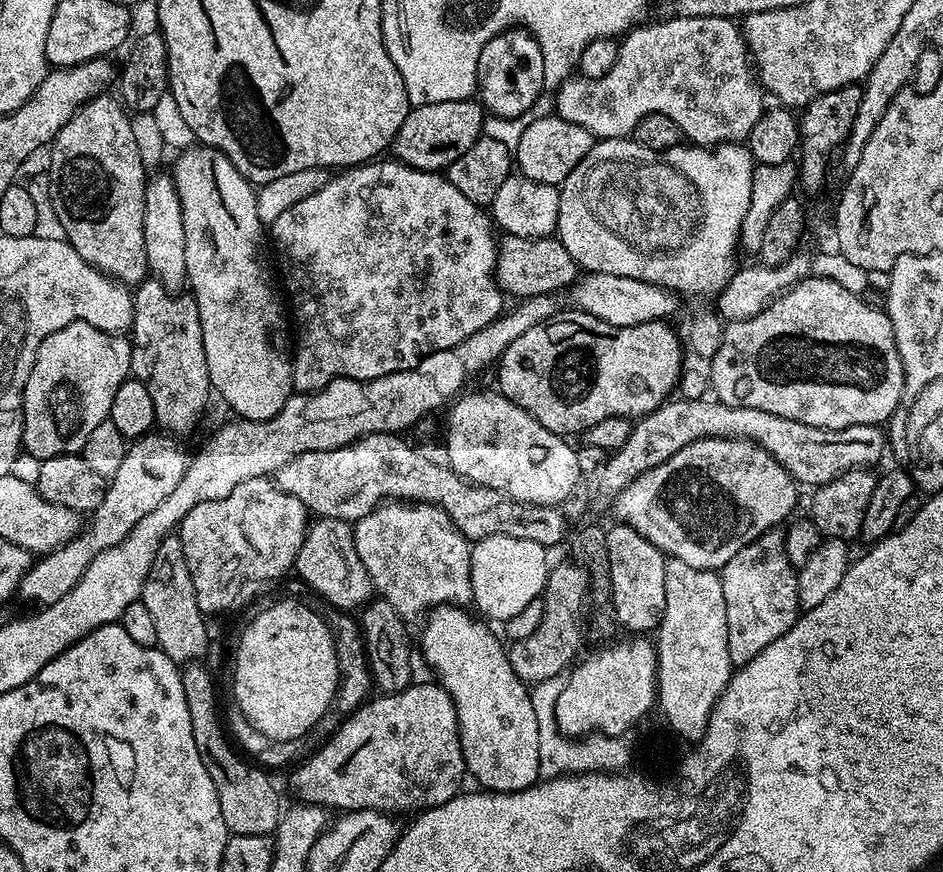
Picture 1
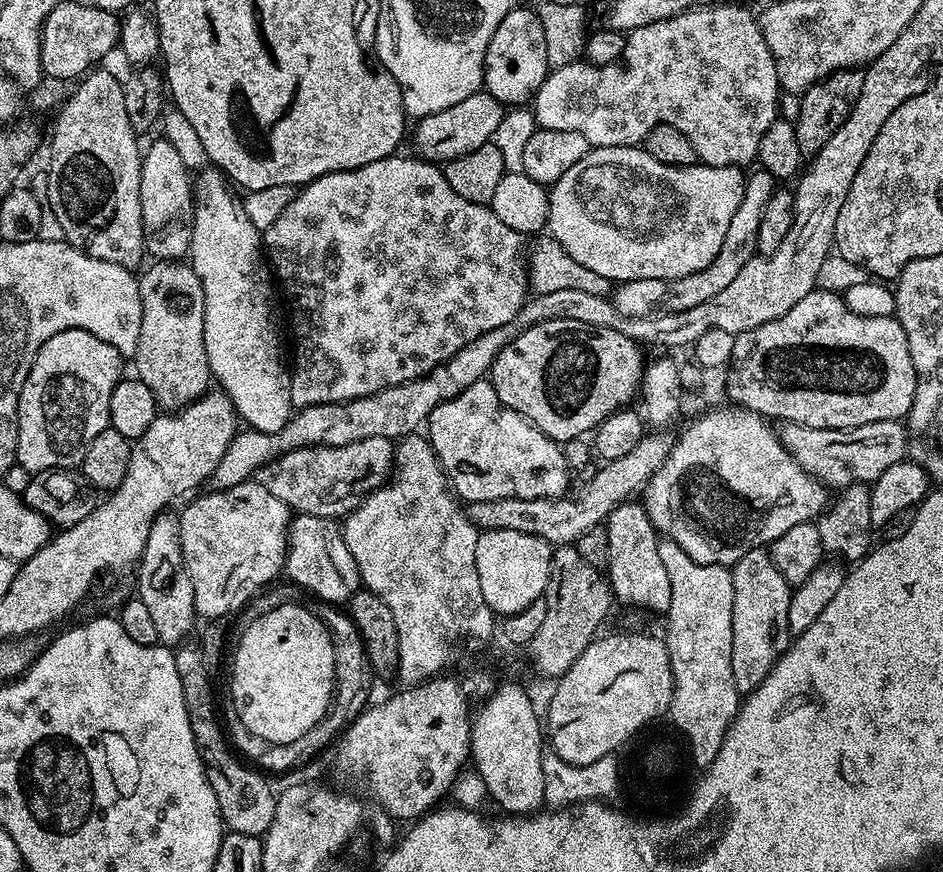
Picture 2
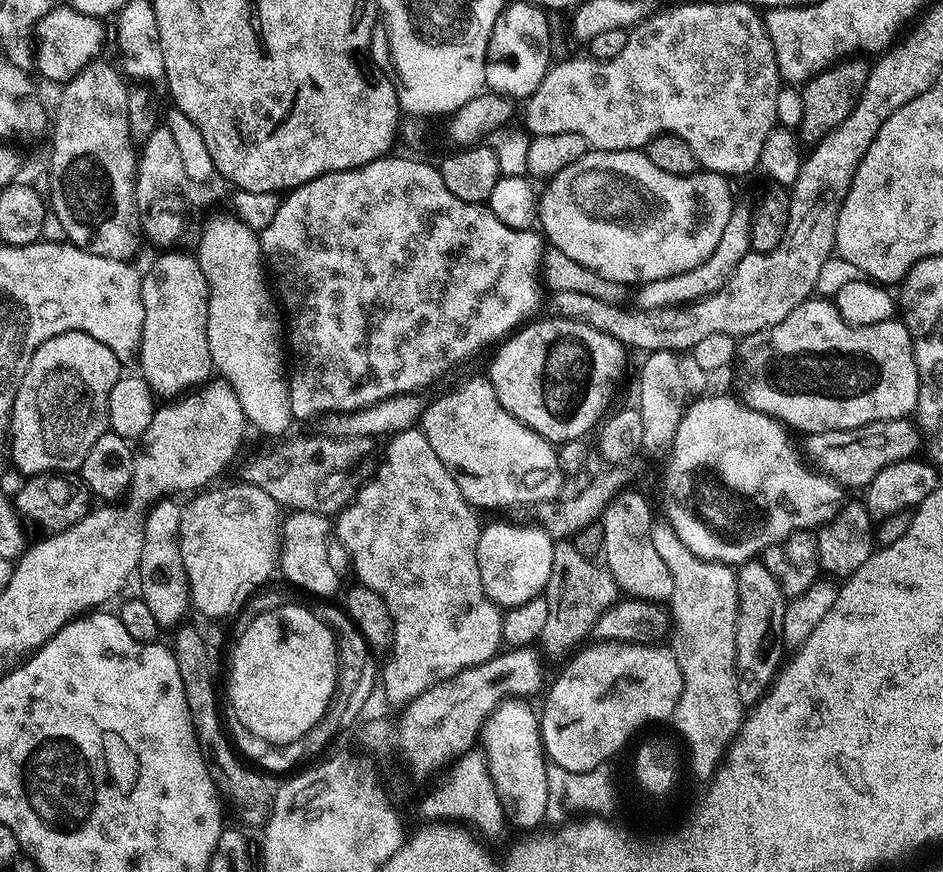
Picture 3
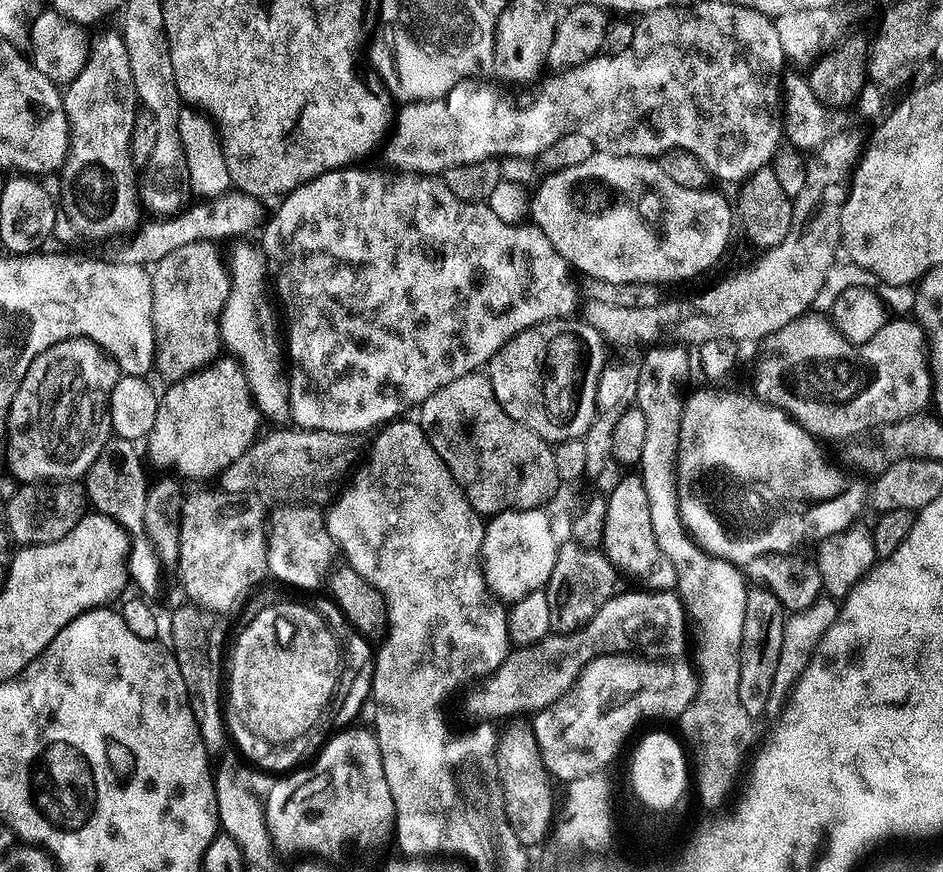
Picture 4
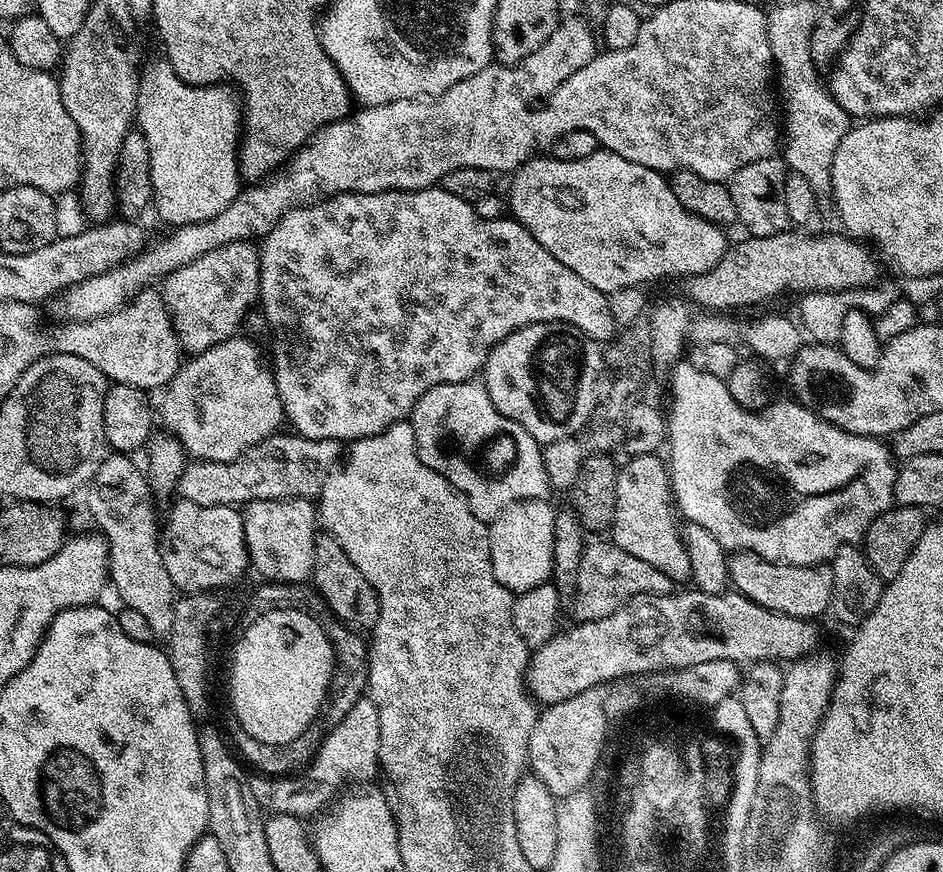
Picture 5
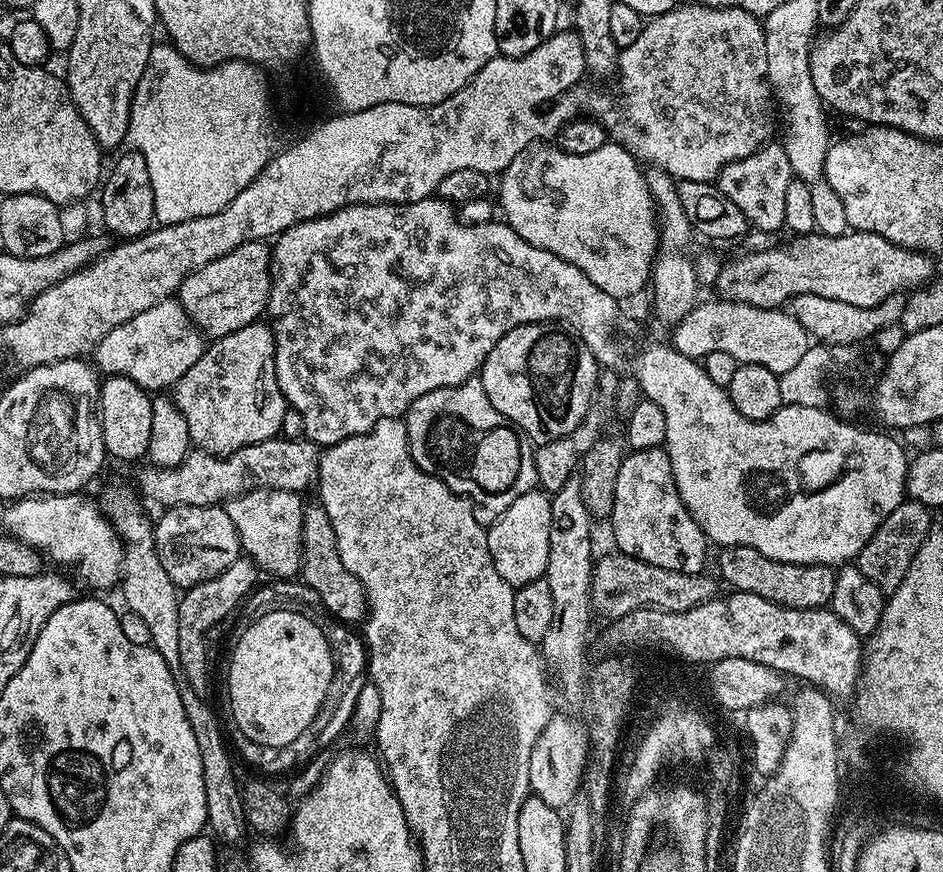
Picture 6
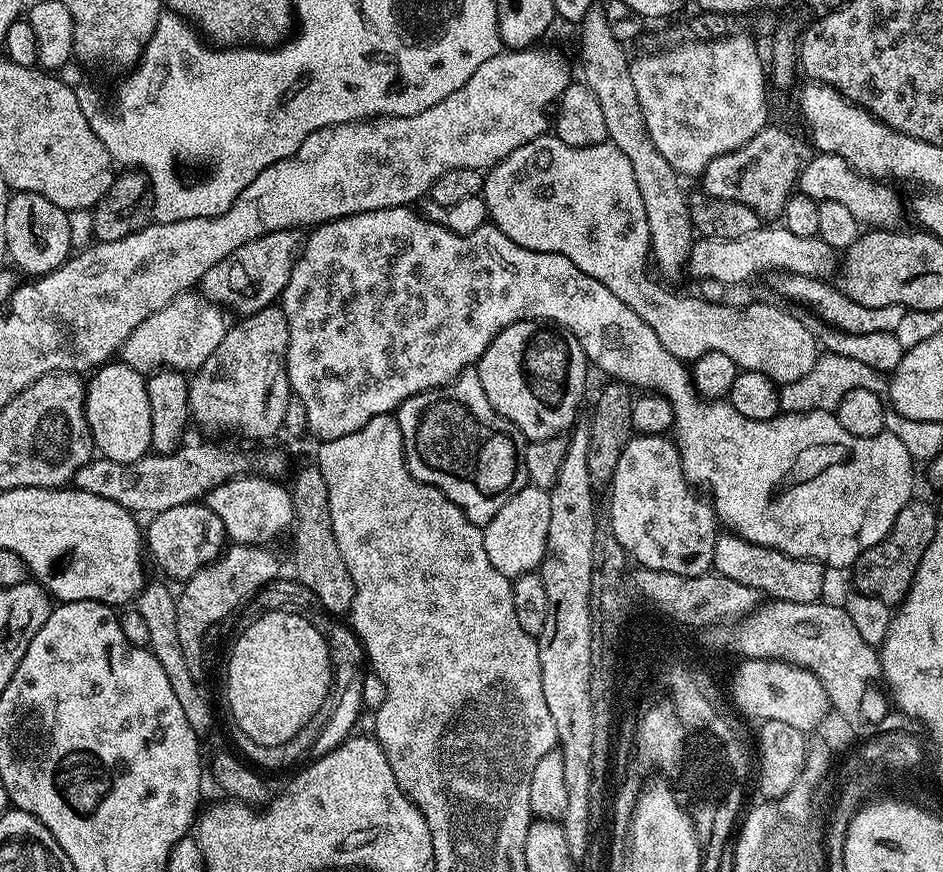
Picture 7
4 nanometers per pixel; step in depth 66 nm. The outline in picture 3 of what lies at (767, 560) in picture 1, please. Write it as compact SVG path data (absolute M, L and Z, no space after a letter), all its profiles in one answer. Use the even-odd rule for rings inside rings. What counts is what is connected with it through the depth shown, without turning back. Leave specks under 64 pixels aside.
M752 566L741 567L736 572L736 589L740 599L740 611L736 613L736 681L740 703L745 706L754 706L771 688L773 680L776 679L782 667L780 659L786 656L784 639L782 639L782 618L786 597L777 573L767 572L764 568L748 567Z

